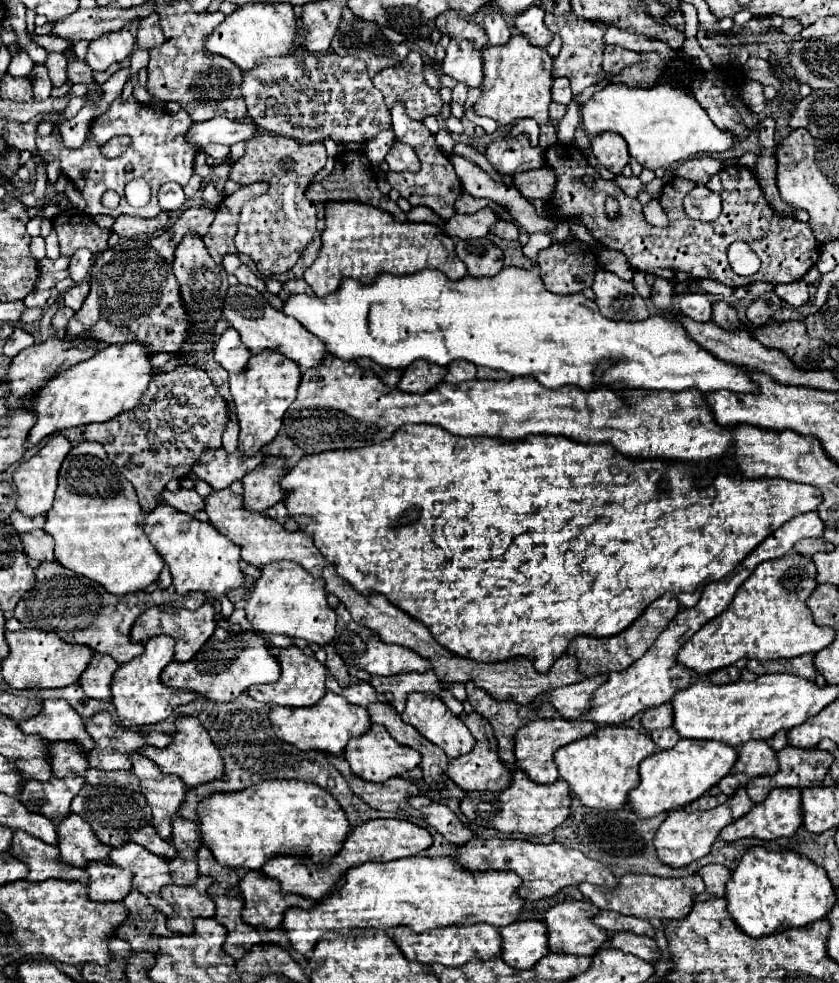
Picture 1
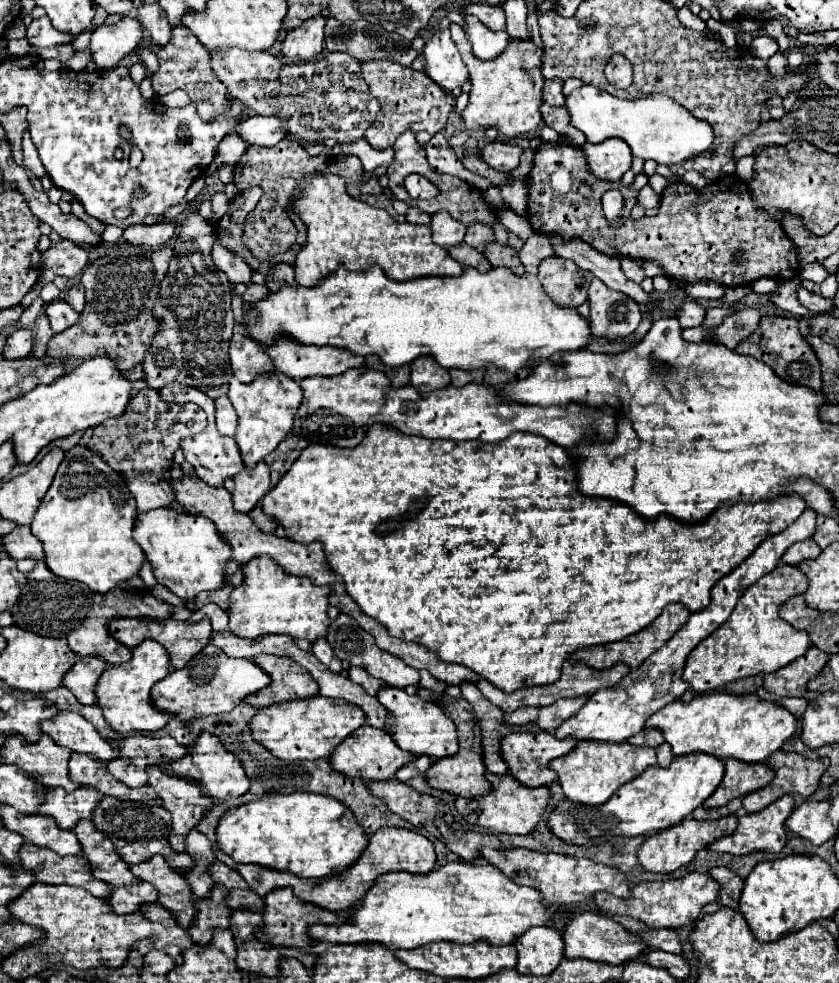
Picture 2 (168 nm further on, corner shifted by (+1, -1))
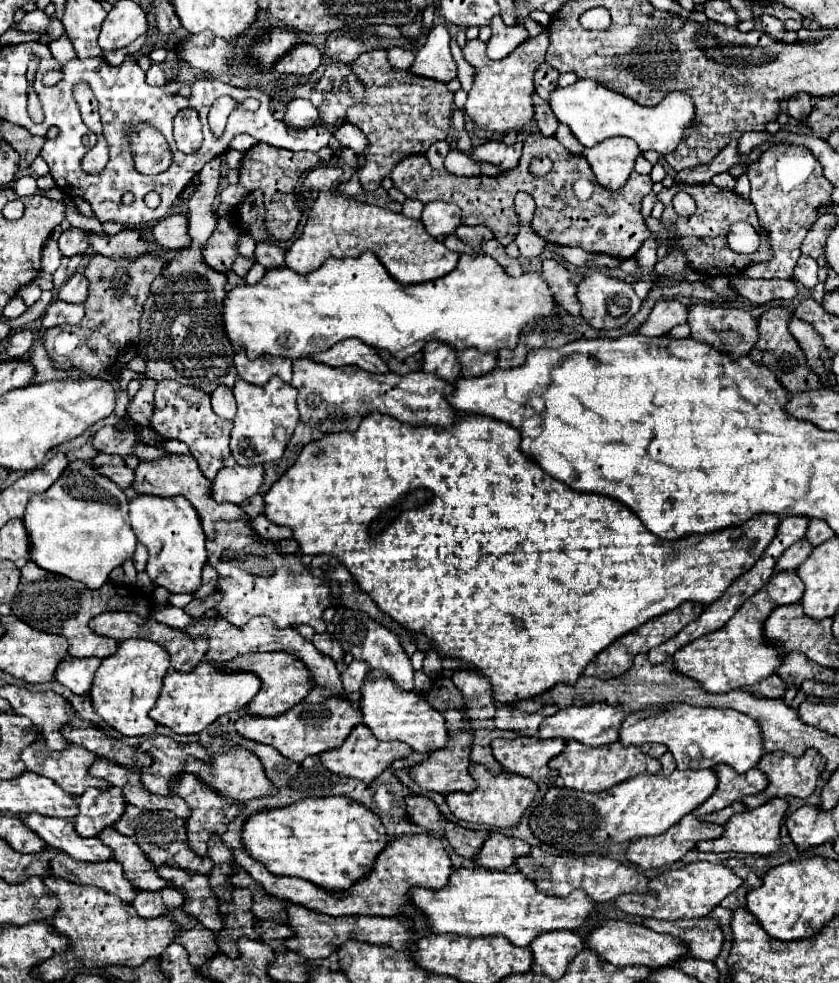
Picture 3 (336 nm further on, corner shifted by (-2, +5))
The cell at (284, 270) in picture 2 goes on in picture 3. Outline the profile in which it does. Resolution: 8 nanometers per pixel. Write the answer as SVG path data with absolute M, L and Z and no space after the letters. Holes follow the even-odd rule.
M259 241L257 247L255 247L255 259L257 259L257 263L261 263L265 269L283 267L283 265L285 265L283 255L285 255L285 251L283 251L279 245L269 243L269 241Z

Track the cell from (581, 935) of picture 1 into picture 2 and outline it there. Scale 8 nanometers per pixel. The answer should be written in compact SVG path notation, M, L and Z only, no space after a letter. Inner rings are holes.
M578 913L572 917L572 921L566 925L566 931L562 933L564 939L564 957L568 959L590 959L590 961L602 961L612 965L622 965L632 959L640 959L640 955L648 949L648 945L638 937L628 933L620 923L614 919L600 915L600 913Z

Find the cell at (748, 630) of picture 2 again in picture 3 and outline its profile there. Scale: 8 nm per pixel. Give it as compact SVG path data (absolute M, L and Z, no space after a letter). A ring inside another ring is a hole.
M775 573L769 583L747 599L739 611L727 621L719 631L691 641L691 645L683 647L673 655L673 671L703 683L703 689L709 693L727 693L741 687L751 687L763 679L767 679L779 665L779 649L769 645L763 639L763 623L771 615L771 611L779 605L799 603L803 595L803 581L797 573Z

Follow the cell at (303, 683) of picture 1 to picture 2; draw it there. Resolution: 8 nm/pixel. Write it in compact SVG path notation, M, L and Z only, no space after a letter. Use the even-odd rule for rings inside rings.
M260 655L254 657L256 665L260 665L270 675L270 685L248 695L246 703L262 709L280 701L292 699L308 699L318 695L318 685L312 681L312 675L296 665L296 661L276 655Z

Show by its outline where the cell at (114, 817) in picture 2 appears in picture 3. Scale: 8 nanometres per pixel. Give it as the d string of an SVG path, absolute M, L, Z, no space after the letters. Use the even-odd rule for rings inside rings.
M127 805L123 817L119 819L119 823L115 823L115 829L123 835L129 835L157 867L167 863L171 867L181 867L185 871L203 873L203 875L209 875L209 869L213 867L211 859L207 859L207 857L201 859L199 855L195 855L191 851L191 847L187 847L185 821L175 817L171 811L143 811L143 809L137 809L135 805Z

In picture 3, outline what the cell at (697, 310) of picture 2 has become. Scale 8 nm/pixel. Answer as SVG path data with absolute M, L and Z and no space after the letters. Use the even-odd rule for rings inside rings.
M661 299L653 305L647 321L637 331L647 337L659 337L681 323L687 323L687 305L683 305L675 299L671 299L671 301Z

